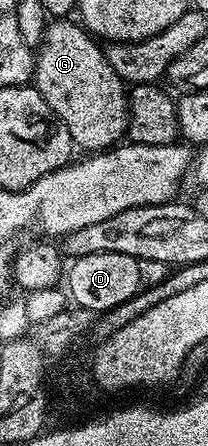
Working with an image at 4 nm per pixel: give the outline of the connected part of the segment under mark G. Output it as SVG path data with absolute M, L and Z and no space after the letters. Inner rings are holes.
M50 20L35 53L31 78L47 107L67 127L74 146L85 149L81 151L104 151L116 146L129 128L127 86L113 73L106 50L96 44L100 45L76 20Z

